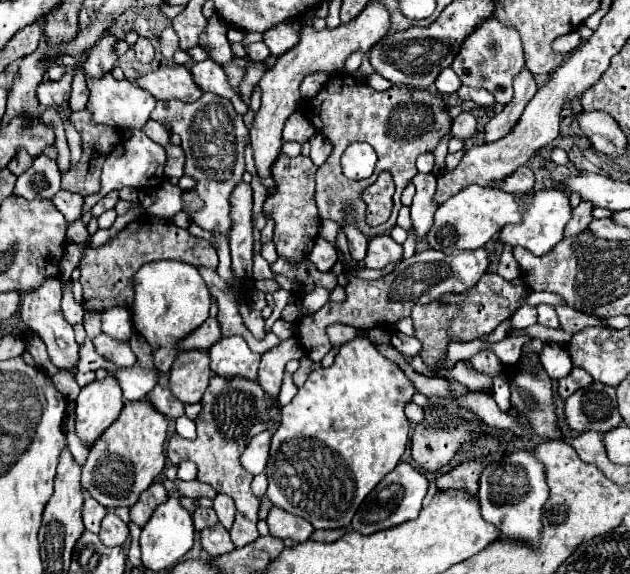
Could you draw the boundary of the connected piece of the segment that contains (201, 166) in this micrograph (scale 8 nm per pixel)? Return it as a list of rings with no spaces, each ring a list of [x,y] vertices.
[[[204,94],[196,102],[160,100],[150,118],[166,126],[168,132],[174,132],[182,138],[180,146],[186,156],[184,174],[196,180],[196,186],[192,188],[192,192],[198,194],[202,200],[202,208],[196,212],[190,212],[190,218],[202,228],[228,232],[232,226],[230,196],[236,184],[242,182],[242,174],[246,170],[242,152],[250,140],[248,130],[242,122],[242,116],[234,110],[230,100],[214,94]]]

